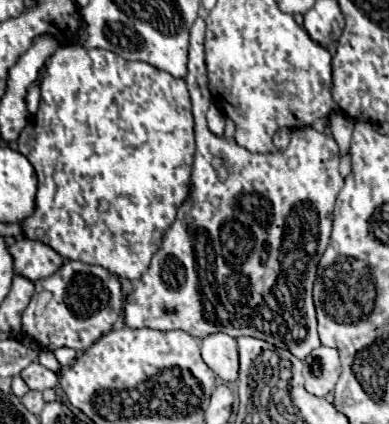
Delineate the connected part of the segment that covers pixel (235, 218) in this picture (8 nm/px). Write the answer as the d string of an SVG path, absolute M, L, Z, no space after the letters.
M197 17L191 27L189 73L185 77L193 103L197 143L189 181L191 195L177 209L177 217L165 231L163 243L153 255L149 269L137 283L135 291L127 297L125 325L135 329L151 327L159 331L181 329L193 337L205 337L217 331L231 337L251 335L275 347L287 349L303 361L321 345L317 337L313 283L317 265L331 237L335 197L343 187L343 177L339 175L339 149L333 137L327 137L311 127L293 131L287 153L251 153L233 139L211 133L205 121L205 111L211 105L211 93L207 89L203 39L205 21Z

